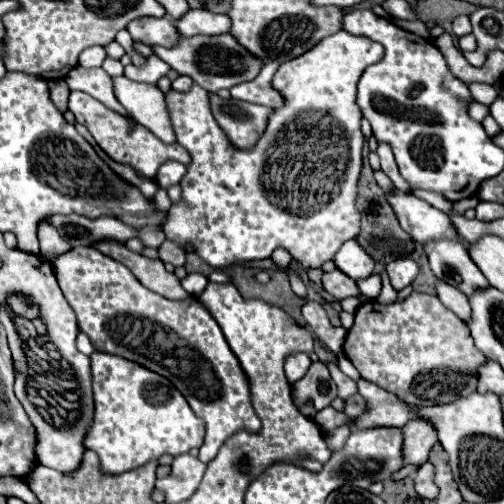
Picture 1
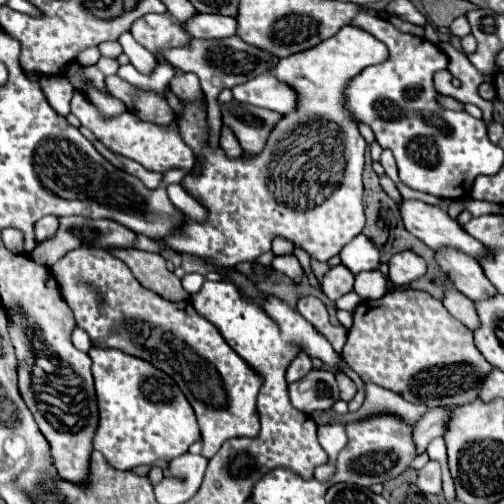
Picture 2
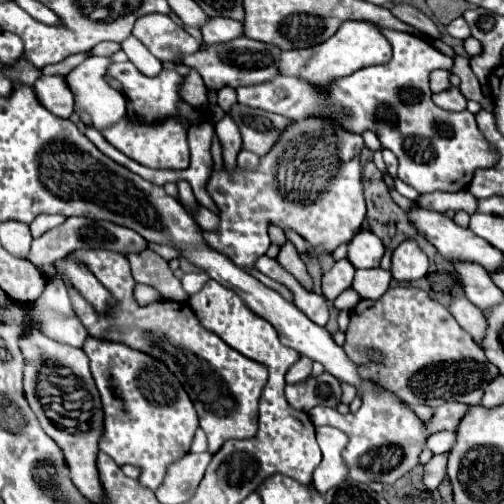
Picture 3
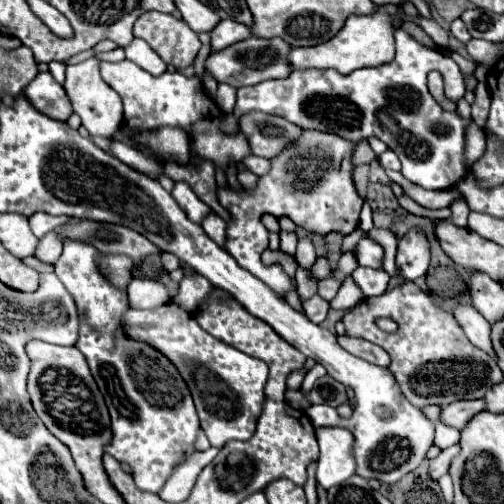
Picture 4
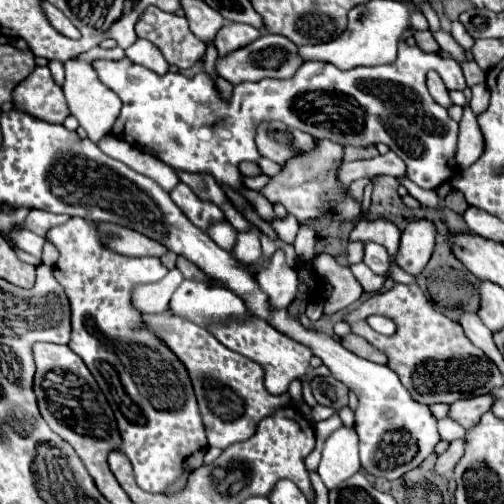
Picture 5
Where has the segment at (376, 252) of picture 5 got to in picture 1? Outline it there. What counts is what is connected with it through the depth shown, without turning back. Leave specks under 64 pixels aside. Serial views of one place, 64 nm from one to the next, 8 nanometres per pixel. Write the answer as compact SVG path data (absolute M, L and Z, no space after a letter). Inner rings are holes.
M348 240L334 256L334 262L336 268L352 276L354 280L366 278L374 272L374 260L372 256L368 256L368 252L364 252L364 248L360 248L358 240Z

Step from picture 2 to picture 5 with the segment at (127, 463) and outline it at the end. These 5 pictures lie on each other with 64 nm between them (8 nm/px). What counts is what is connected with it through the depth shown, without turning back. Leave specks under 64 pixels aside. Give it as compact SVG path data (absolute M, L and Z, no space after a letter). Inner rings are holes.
M70 218L66 224L48 230L46 240L50 240L60 252L54 266L54 278L62 284L70 300L72 340L68 346L84 360L112 406L122 434L120 450L130 458L138 486L146 492L164 492L164 488L168 488L184 468L200 468L204 464L204 452L208 450L206 428L188 370L184 370L184 364L176 360L176 354L156 334L144 328L142 312L132 304L134 286L158 282L168 274L168 270L162 266L160 258L132 258L112 252L100 240L98 226L84 218Z

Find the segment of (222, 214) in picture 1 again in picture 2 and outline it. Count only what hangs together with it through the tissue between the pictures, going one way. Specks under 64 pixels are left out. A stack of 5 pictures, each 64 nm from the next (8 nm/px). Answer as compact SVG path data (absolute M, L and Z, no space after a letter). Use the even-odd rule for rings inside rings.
M344 26L340 32L316 48L308 48L296 56L286 56L276 66L276 78L288 82L298 92L298 110L284 116L278 126L272 130L264 152L254 156L252 160L230 160L220 150L212 150L208 146L208 124L206 124L206 108L184 102L184 112L178 116L180 134L184 142L194 150L196 158L202 162L202 174L186 174L182 186L208 208L210 218L204 224L192 222L188 216L184 220L182 230L170 234L166 244L178 252L196 254L216 266L234 268L240 262L254 262L258 256L270 250L272 238L276 234L288 238L292 244L302 246L308 250L312 258L330 260L334 254L348 244L354 236L358 236L364 228L366 216L362 206L362 166L364 166L364 152L366 142L360 136L354 120L344 110L344 86L346 80L354 78L360 70L372 64L380 64L388 60L388 48L384 42L374 38L370 32L358 26Z

